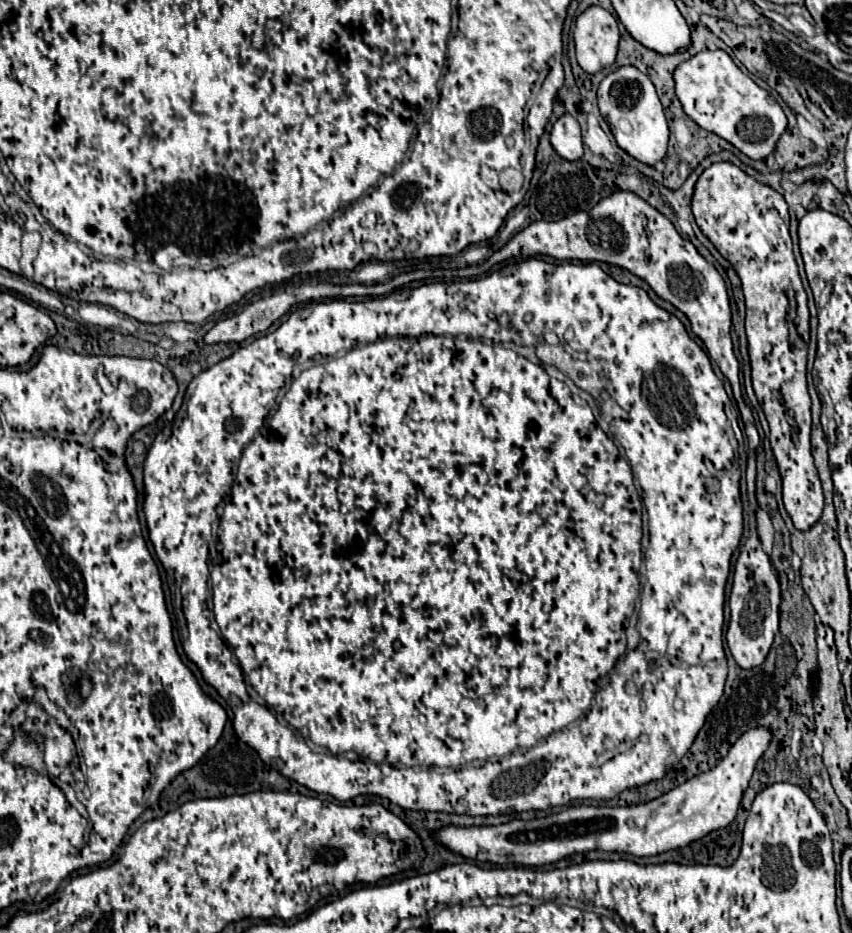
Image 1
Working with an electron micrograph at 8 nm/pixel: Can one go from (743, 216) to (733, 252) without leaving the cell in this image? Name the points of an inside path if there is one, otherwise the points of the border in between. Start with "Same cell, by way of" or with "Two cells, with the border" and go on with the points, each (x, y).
Same cell, by way of (741, 234)

